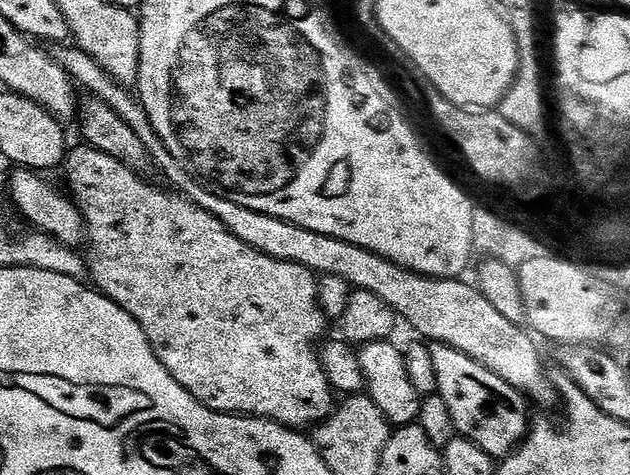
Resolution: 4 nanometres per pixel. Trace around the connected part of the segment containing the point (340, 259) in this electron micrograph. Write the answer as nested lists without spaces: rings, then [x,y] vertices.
[[[54,42],[48,47],[47,53],[67,76],[86,95],[103,100],[139,140],[147,148],[154,167],[170,182],[176,193],[186,197],[199,208],[211,212],[243,244],[255,248],[261,254],[271,256],[275,260],[287,260],[295,264],[303,264],[303,268],[312,270],[314,274],[334,274],[347,280],[353,290],[375,292],[383,304],[387,304],[396,312],[398,319],[405,322],[414,330],[414,335],[428,340],[439,346],[450,346],[483,364],[499,380],[507,380],[522,395],[534,398],[541,406],[549,406],[558,401],[559,395],[553,389],[552,381],[545,378],[545,366],[541,363],[541,354],[537,351],[538,343],[534,335],[525,326],[511,324],[498,310],[483,296],[483,292],[476,285],[465,283],[465,280],[456,278],[428,278],[422,274],[411,272],[367,248],[359,248],[347,240],[339,240],[331,236],[323,236],[319,232],[311,232],[307,228],[299,228],[290,222],[279,220],[275,216],[267,216],[263,212],[255,212],[251,208],[243,208],[243,204],[235,204],[231,200],[223,200],[219,196],[209,193],[197,179],[192,178],[181,167],[179,160],[167,152],[167,144],[155,132],[151,124],[151,116],[147,116],[147,108],[141,103],[140,97],[130,87],[119,84],[87,52],[83,52],[76,44]]]

